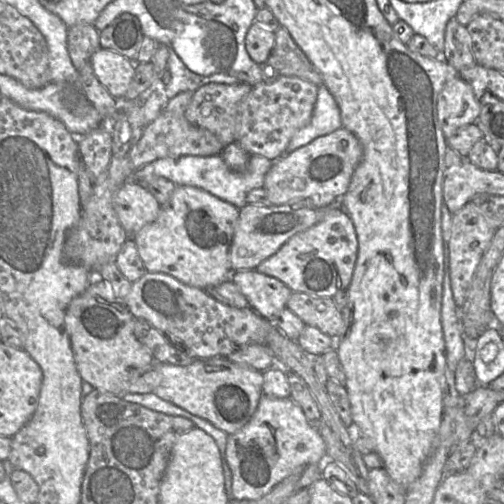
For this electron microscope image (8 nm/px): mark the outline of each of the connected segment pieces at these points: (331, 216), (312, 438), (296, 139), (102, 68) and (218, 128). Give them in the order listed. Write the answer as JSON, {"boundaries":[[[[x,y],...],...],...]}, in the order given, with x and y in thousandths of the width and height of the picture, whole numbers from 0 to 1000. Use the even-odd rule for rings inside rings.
{"boundaries":[[[[657,411],[635,440],[579,468],[548,502],[518,520],[508,536],[550,552],[579,579],[661,591],[671,577],[690,573],[706,526],[708,504],[710,476],[696,433],[679,411]]],[[[520,782],[492,837],[470,857],[452,863],[446,903],[460,944],[458,990],[508,992],[534,978],[587,931],[603,933],[609,923],[641,921],[647,885],[631,853],[611,839],[597,808],[575,788],[540,790]]],[[[639,167],[631,171],[629,196],[615,240],[579,270],[567,304],[605,290],[623,276],[655,266],[677,252],[673,212],[651,175]]],[[[196,95],[181,115],[187,147],[216,187],[230,198],[246,194],[268,147],[268,121],[206,95]]],[[[413,165],[385,181],[381,196],[365,220],[375,244],[419,262],[450,290],[470,280],[472,212],[478,198],[494,185],[498,171],[488,165],[433,167]]]]}

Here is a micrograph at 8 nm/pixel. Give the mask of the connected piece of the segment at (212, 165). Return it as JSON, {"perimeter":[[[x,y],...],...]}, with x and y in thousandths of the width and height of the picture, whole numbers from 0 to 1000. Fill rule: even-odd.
{"perimeter":[[[365,308],[353,313],[319,313],[294,323],[266,339],[262,355],[280,361],[323,351],[349,369],[383,369],[401,375],[476,415],[490,405],[488,389],[492,381],[522,371],[526,349],[540,325],[542,321],[526,312],[496,308],[488,335],[478,343],[470,343],[450,331],[438,308]]]}

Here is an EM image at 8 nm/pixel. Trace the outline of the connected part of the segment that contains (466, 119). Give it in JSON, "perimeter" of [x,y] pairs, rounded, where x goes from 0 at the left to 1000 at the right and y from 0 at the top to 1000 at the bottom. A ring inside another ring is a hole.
{"perimeter":[[[897,145],[873,181],[865,206],[867,236],[883,274],[917,250],[944,244],[954,210],[935,169]]]}

